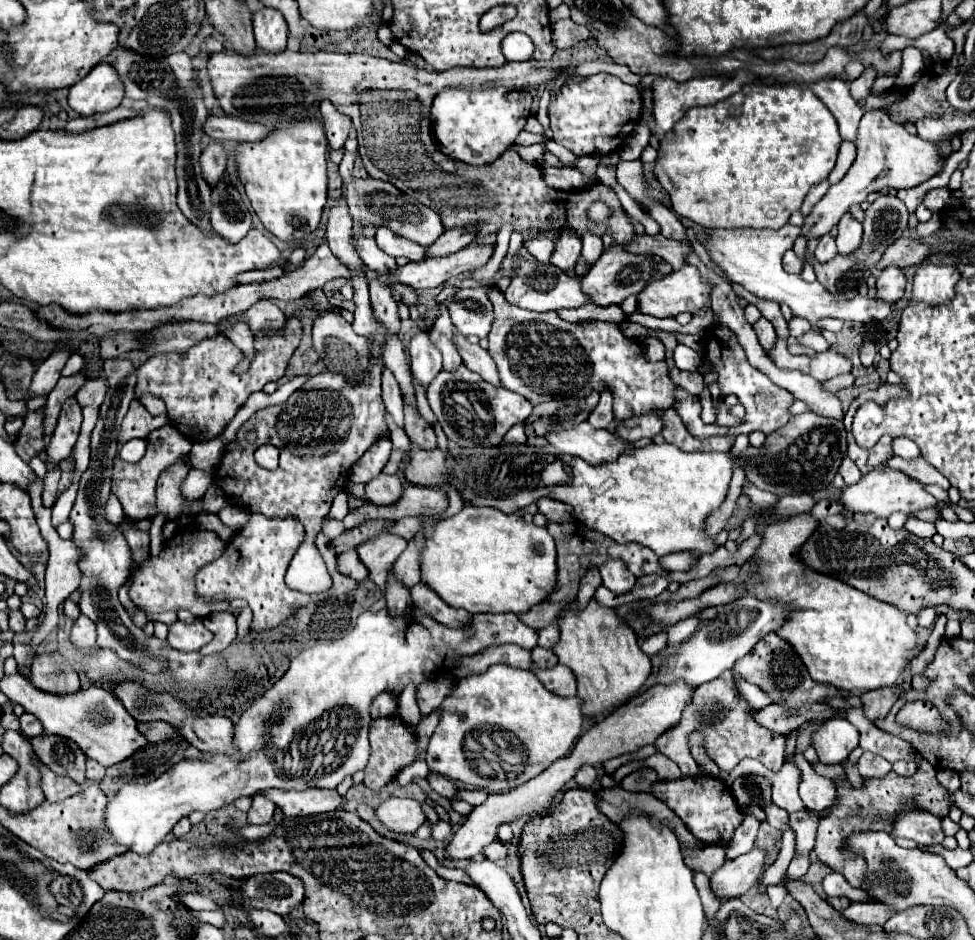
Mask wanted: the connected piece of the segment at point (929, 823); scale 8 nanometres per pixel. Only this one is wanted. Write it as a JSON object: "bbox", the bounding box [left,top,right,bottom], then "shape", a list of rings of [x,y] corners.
{"bbox":[893,810,945,844],"shape":[[[911,810],[901,814],[893,826],[893,836],[911,838],[917,844],[941,844],[945,834],[941,830],[941,820],[929,812]]]}

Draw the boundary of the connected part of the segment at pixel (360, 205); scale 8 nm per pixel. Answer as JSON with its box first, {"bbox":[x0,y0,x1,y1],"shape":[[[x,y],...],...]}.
{"bbox":[347,178,445,246],"shape":[[[347,178],[347,204],[349,204],[349,214],[355,222],[371,224],[371,226],[387,226],[395,234],[413,240],[421,246],[431,246],[445,232],[445,226],[433,208],[419,204],[409,194],[397,190],[389,182],[381,182],[373,178],[367,180]]]}

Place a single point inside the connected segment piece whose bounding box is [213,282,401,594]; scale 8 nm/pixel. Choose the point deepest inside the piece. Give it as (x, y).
(324, 428)

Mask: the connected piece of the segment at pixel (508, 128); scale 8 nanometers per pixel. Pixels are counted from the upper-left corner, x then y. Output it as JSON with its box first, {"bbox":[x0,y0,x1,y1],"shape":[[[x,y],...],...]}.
{"bbox":[431,88,531,166],"shape":[[[501,88],[485,90],[443,90],[437,94],[431,106],[433,134],[437,148],[453,158],[471,166],[489,164],[497,160],[507,148],[513,146],[515,138],[523,130],[531,114],[529,92],[505,92]]]}

